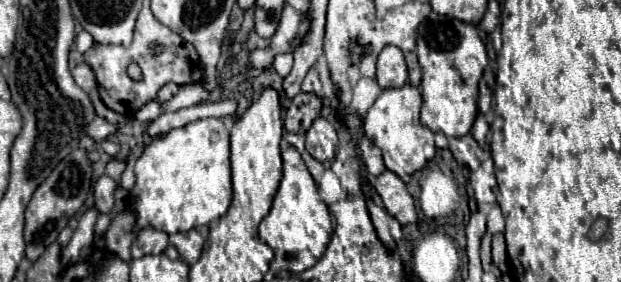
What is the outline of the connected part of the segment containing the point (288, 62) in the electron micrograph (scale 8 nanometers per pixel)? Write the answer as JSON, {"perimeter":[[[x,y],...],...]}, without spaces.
{"perimeter":[[[288,52],[288,54],[280,54],[280,56],[276,56],[276,60],[274,60],[274,68],[276,68],[276,72],[280,74],[280,76],[286,76],[290,70],[292,70],[292,54]]]}

